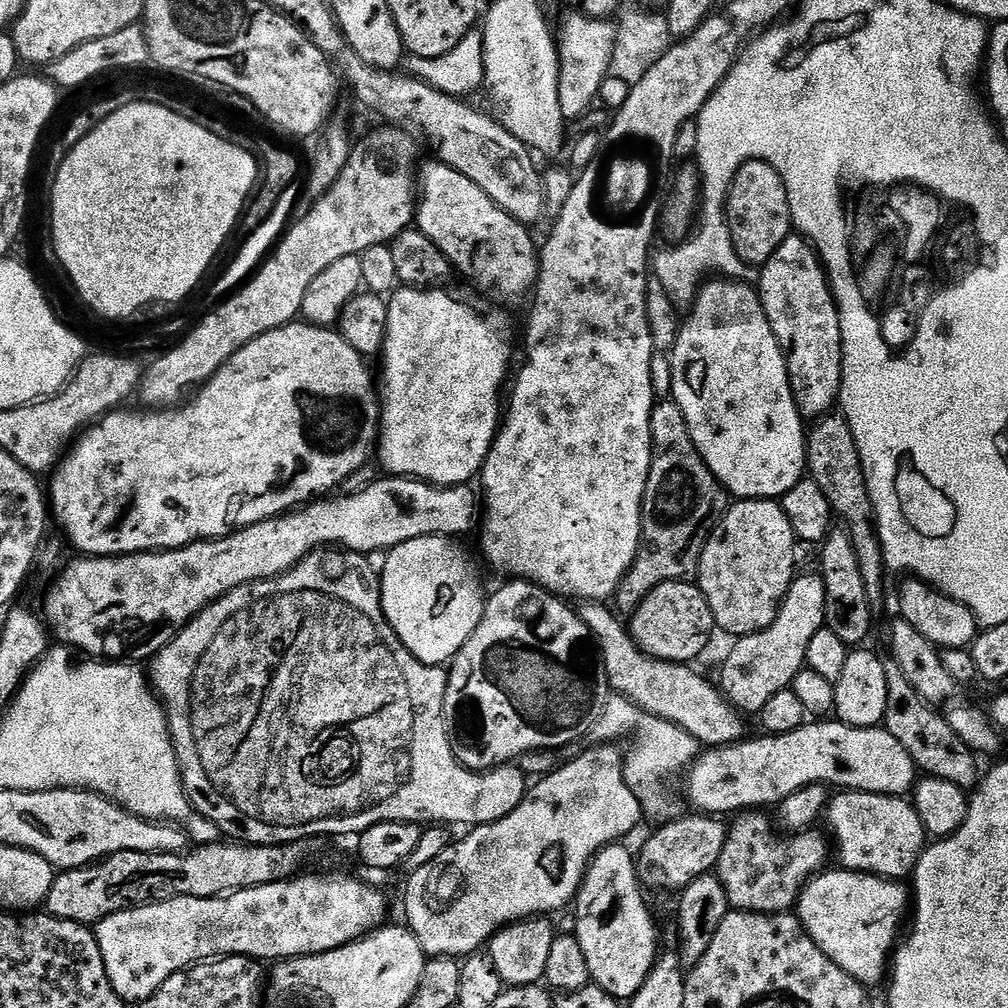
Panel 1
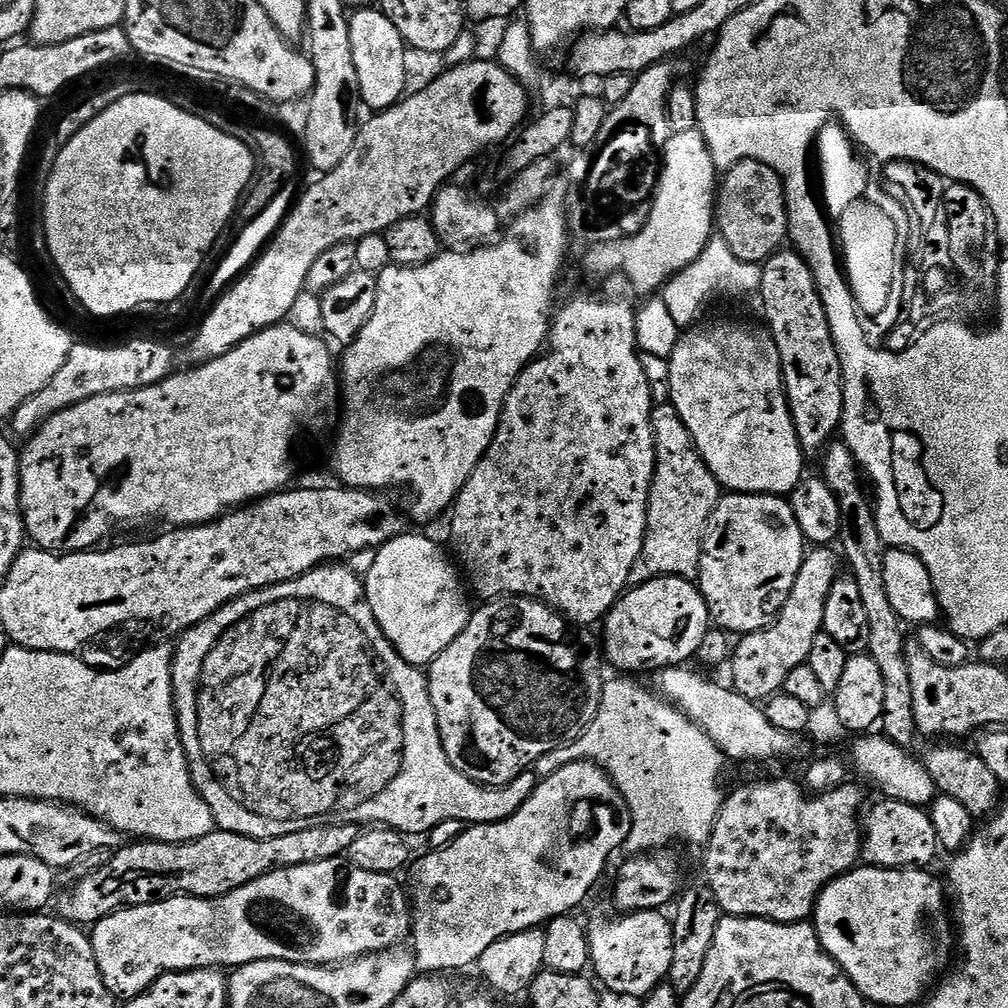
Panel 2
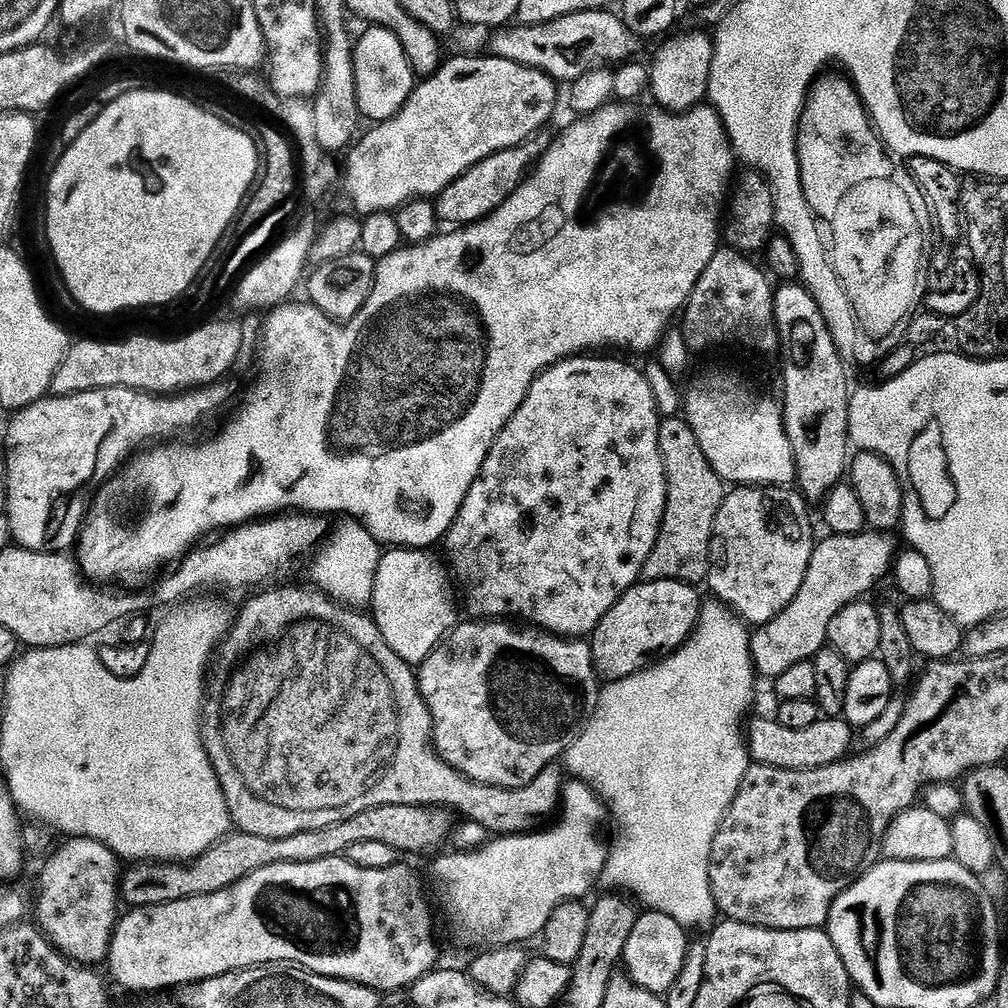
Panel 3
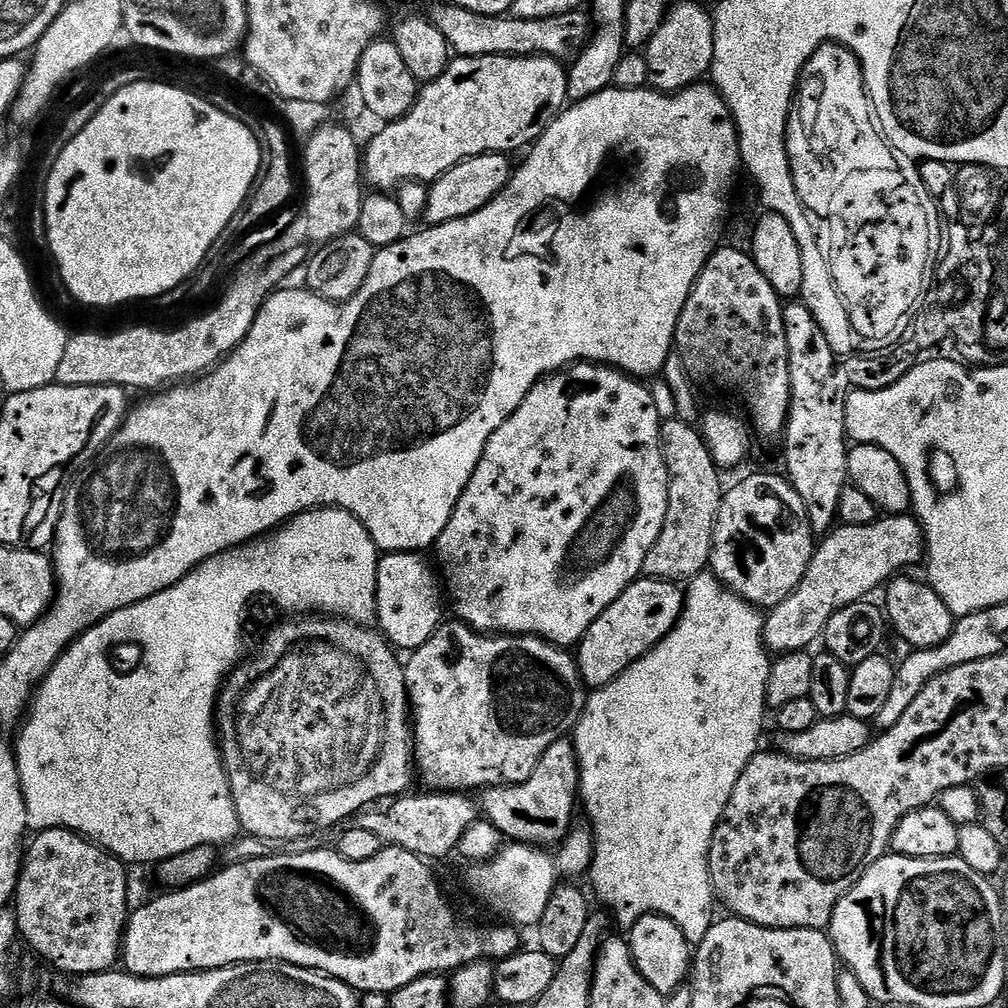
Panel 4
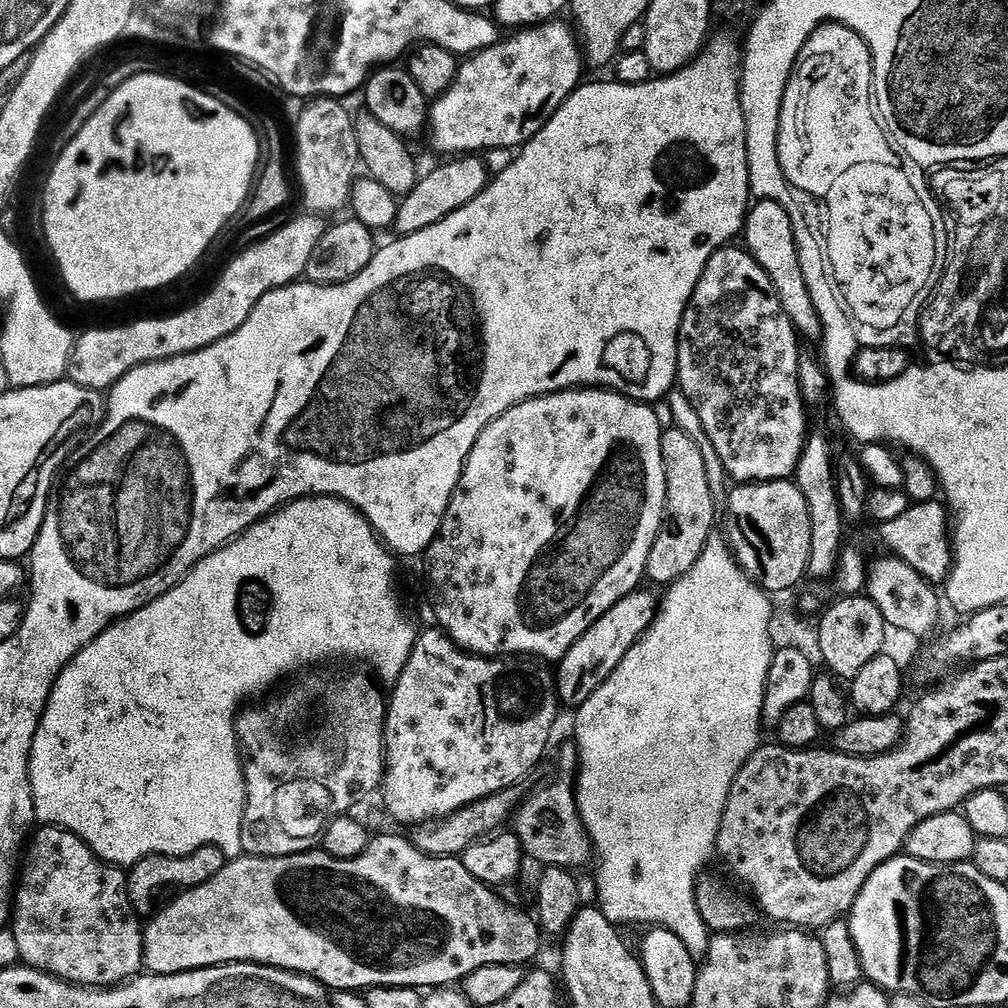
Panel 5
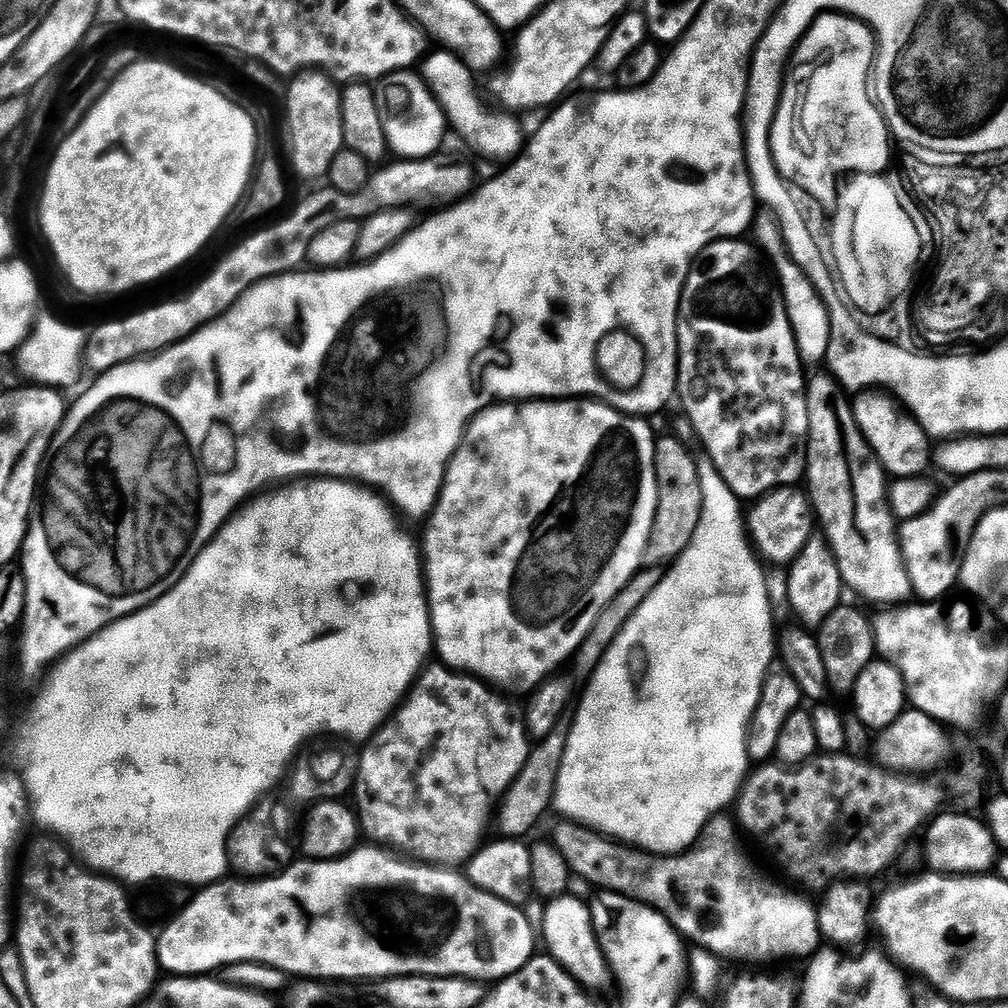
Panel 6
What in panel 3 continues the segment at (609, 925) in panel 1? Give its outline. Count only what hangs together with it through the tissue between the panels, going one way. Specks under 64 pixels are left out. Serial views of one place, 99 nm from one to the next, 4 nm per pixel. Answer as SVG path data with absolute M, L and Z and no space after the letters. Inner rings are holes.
M650 910L639 915L622 957L629 979L649 992L666 994L681 973L684 959L688 955L690 941L687 940L685 932L687 931L682 924L661 912Z

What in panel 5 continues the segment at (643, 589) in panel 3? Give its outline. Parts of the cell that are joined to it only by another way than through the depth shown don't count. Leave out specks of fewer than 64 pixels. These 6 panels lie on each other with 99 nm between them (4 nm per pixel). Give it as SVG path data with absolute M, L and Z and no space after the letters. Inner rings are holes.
M637 590L630 593L626 598L622 598L570 650L561 660L558 661L558 667L555 669L556 695L559 696L561 705L572 707L572 710L579 709L581 704L585 704L594 694L594 690L614 670L618 670L618 662L630 654L630 650L642 638L642 634L652 625L658 611L658 596L652 592Z

